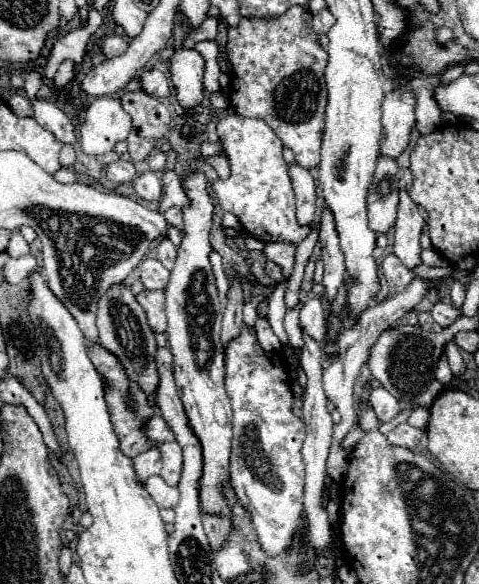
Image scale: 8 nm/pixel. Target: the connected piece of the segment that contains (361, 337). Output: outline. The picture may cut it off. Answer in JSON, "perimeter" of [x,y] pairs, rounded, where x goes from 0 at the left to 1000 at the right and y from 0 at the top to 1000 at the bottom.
{"perimeter":[[[866,474],[846,498],[837,502],[825,502],[816,509],[808,509],[800,519],[787,519],[779,526],[770,526],[762,536],[758,536],[758,546],[749,546],[749,560],[733,560],[724,567],[716,567],[708,574],[708,584],[704,584],[704,611],[695,615],[695,622],[674,635],[674,666],[678,666],[678,676],[683,683],[704,697],[704,704],[712,707],[712,724],[699,731],[699,745],[695,745],[695,765],[691,765],[691,776],[687,776],[687,786],[683,786],[683,807],[691,813],[695,824],[712,824],[720,813],[724,813],[724,793],[729,793],[729,779],[724,772],[712,769],[712,755],[716,748],[724,745],[724,738],[733,731],[741,731],[745,724],[745,711],[741,711],[741,693],[737,693],[737,656],[745,649],[745,642],[754,639],[754,628],[762,625],[762,618],[770,615],[770,598],[779,594],[779,587],[787,584],[787,577],[812,563],[829,546],[837,546],[850,533],[858,533],[900,495],[916,491],[916,481],[896,481],[896,478],[883,478],[883,474]]]}

